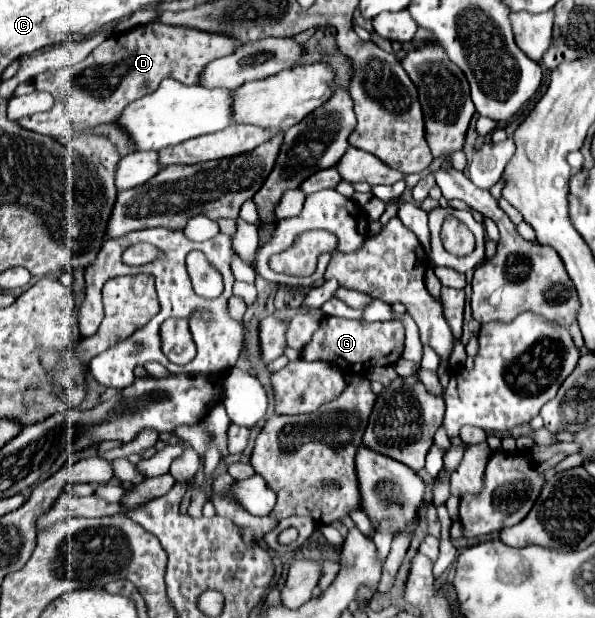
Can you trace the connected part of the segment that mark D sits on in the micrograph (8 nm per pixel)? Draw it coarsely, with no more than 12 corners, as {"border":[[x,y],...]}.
{"border":[[160,22],[34,76],[54,140],[116,120],[162,78],[198,84],[234,38]]}

